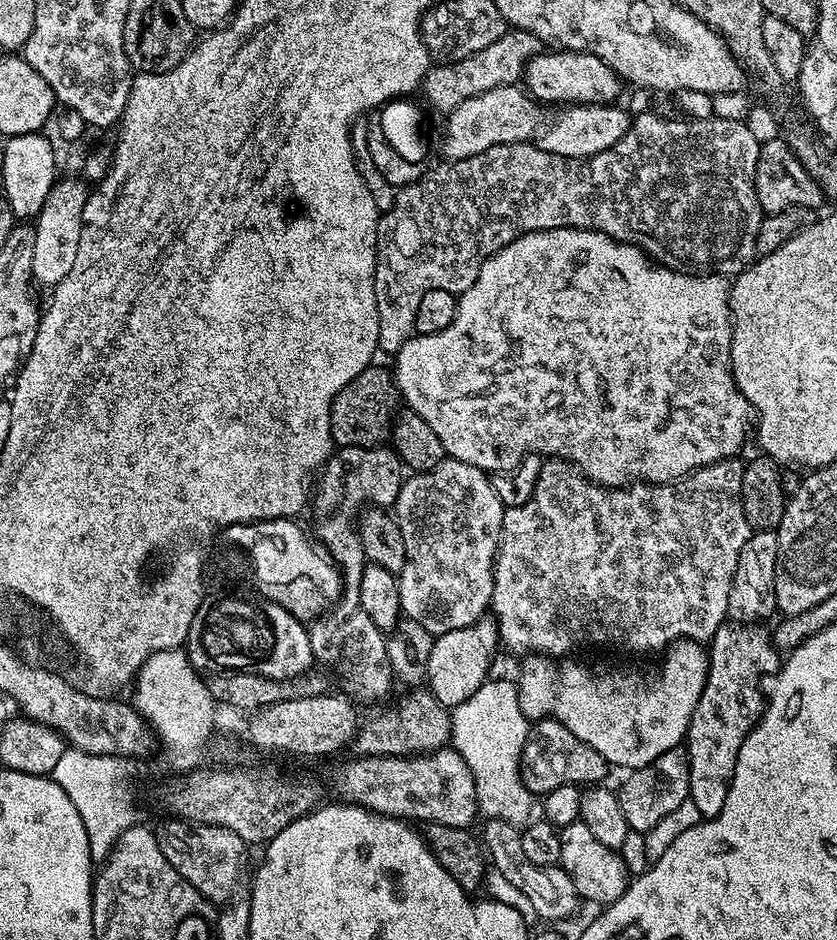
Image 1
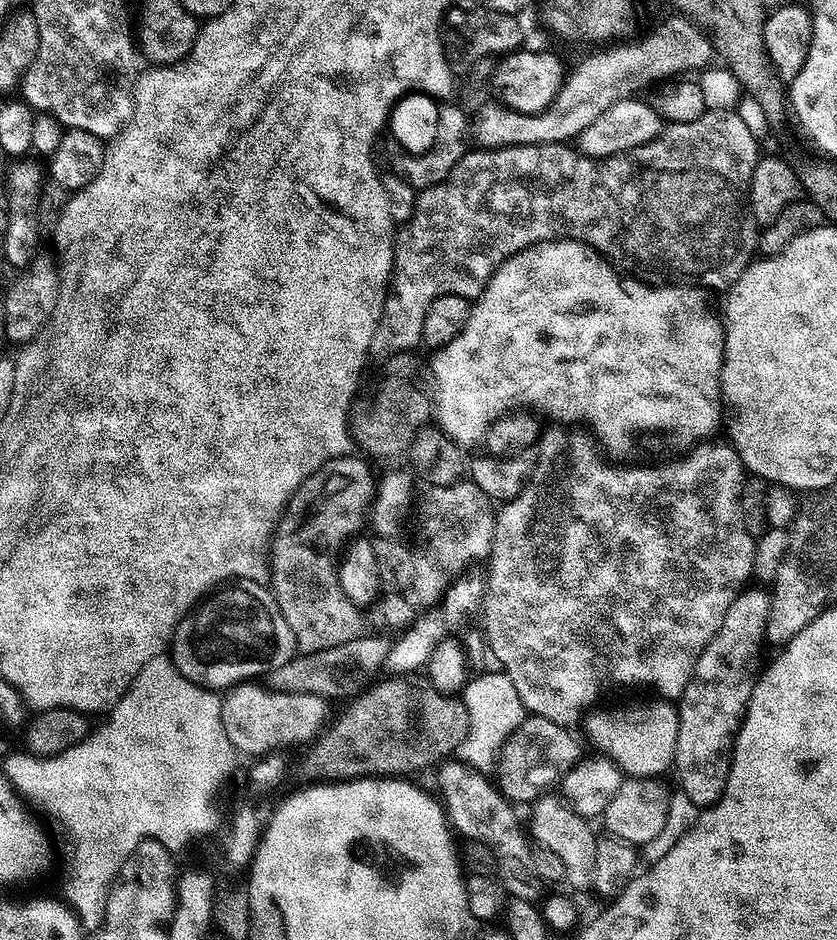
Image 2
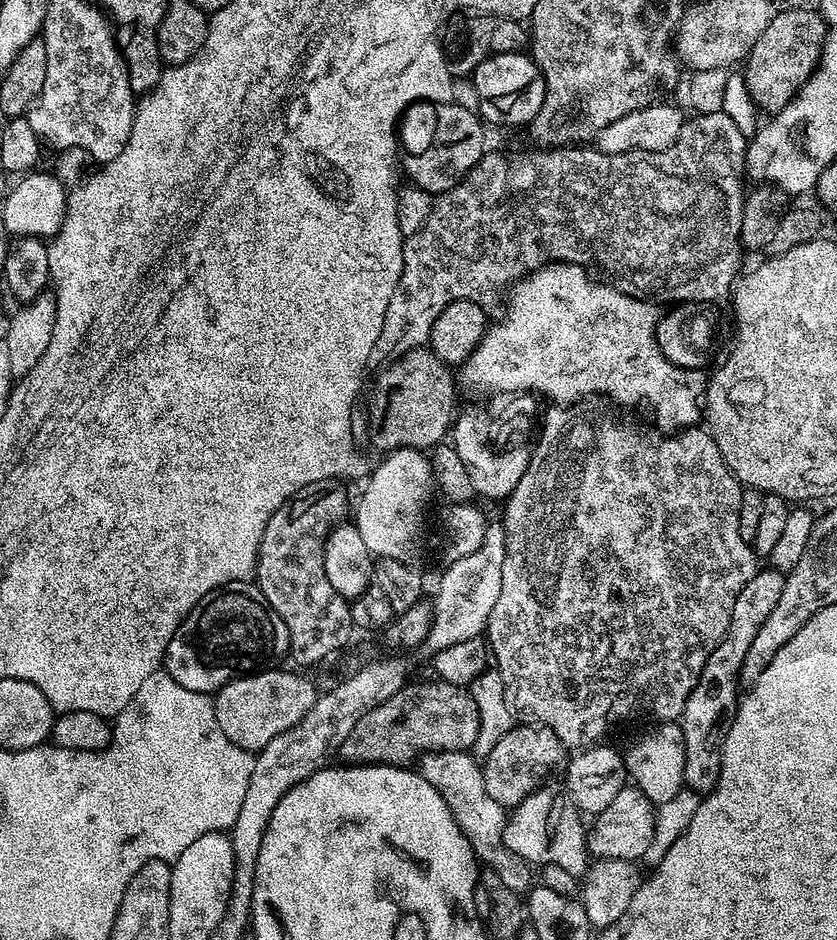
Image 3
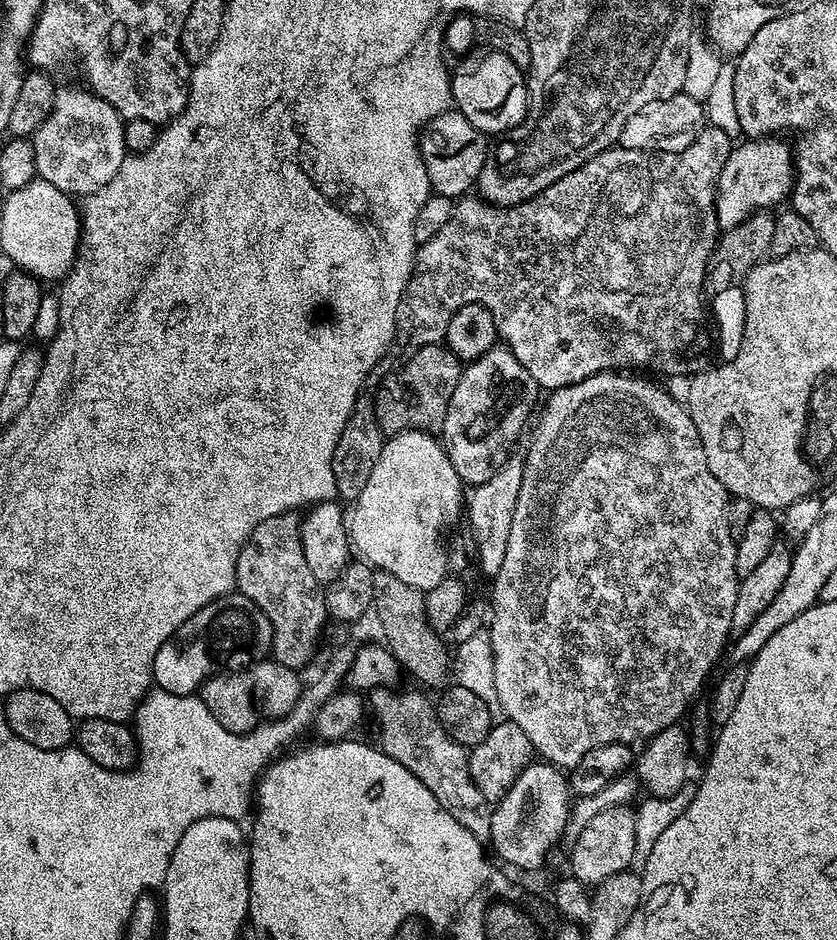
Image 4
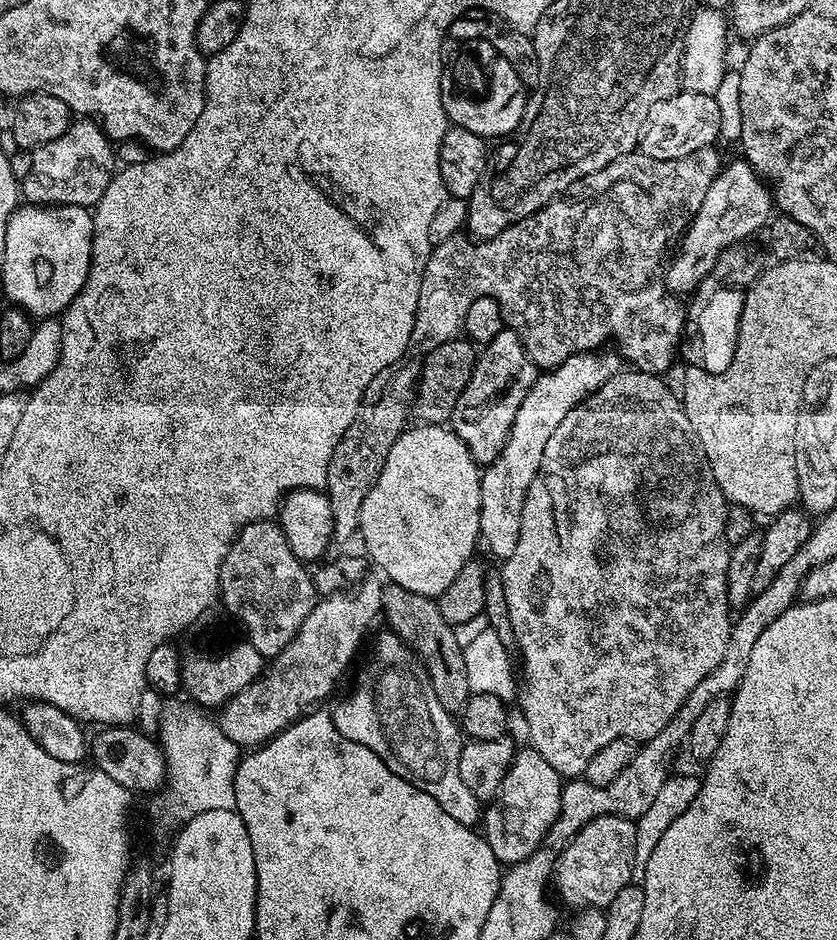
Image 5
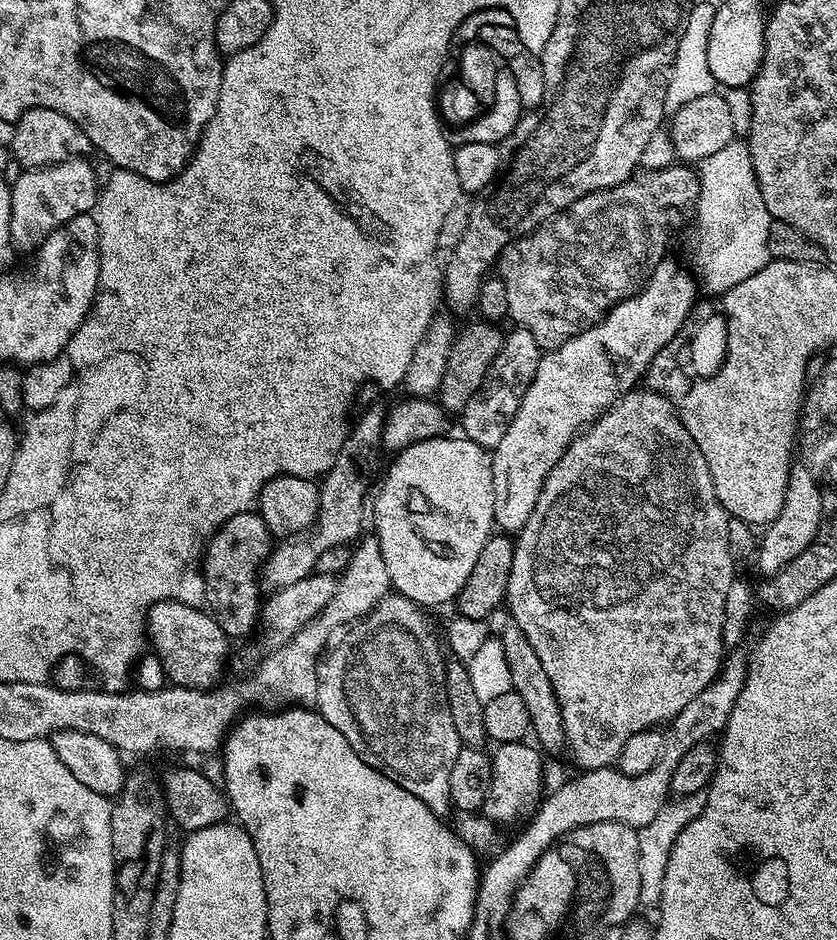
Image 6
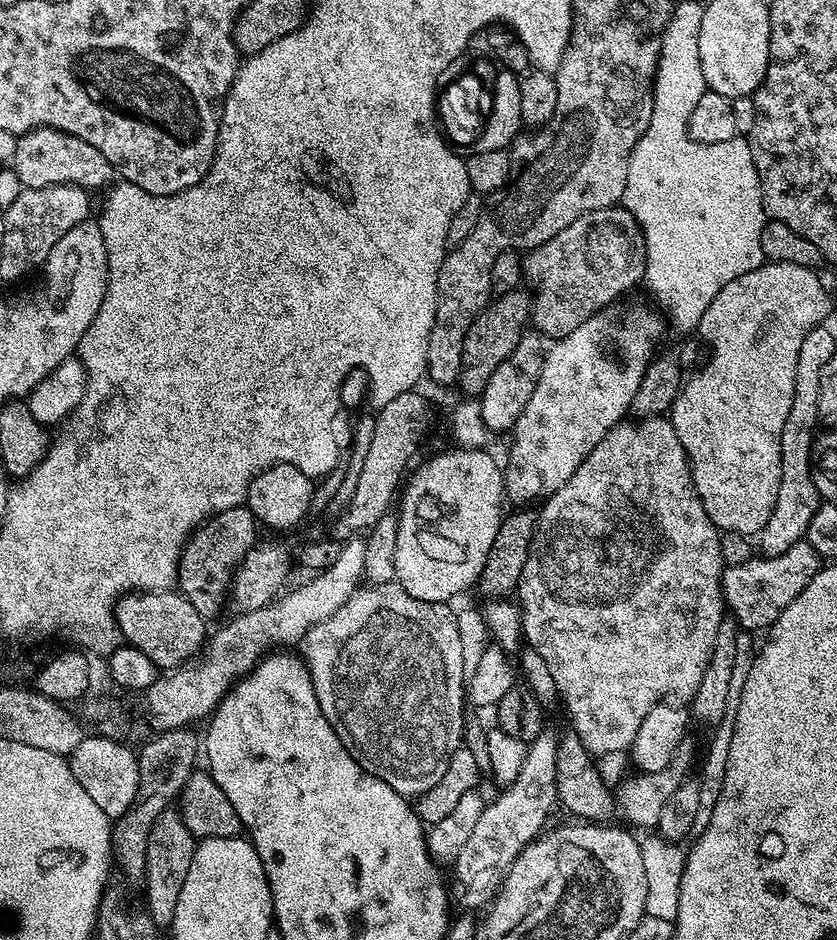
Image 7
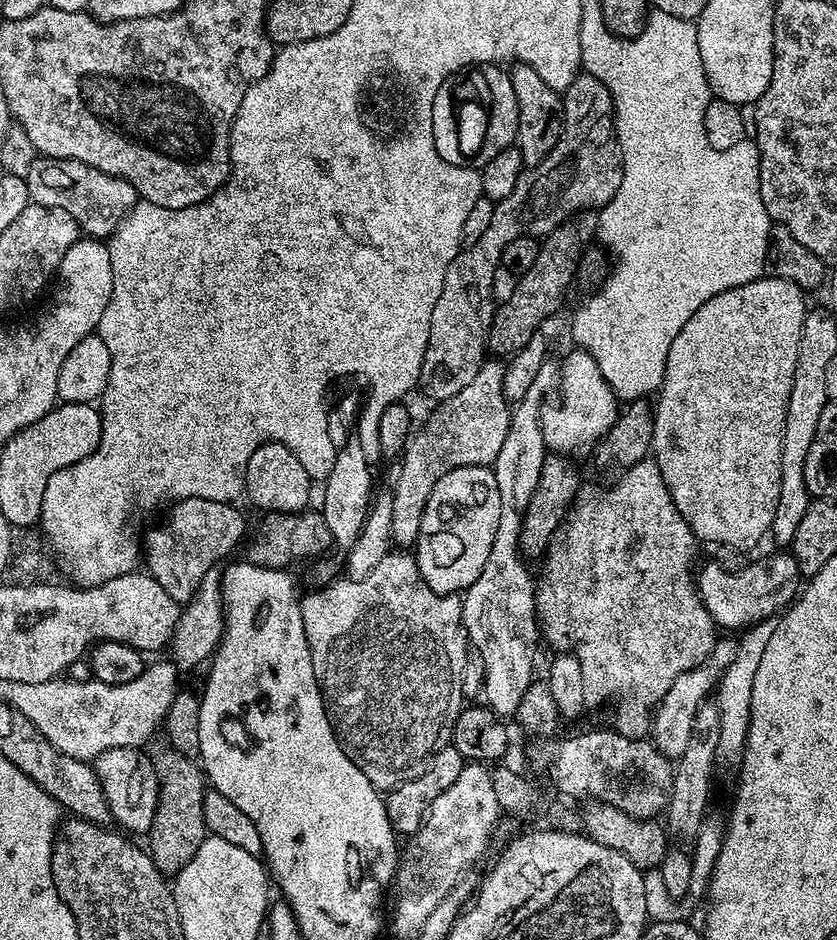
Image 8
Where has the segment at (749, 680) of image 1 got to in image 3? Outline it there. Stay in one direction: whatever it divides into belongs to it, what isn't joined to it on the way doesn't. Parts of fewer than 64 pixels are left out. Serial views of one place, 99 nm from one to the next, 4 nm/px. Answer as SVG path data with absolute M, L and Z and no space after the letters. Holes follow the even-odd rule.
M780 570L767 571L756 571L754 578L750 578L750 582L742 586L742 594L734 598L734 610L730 610L730 626L722 642L718 642L710 658L706 658L702 674L694 690L690 690L690 698L686 698L684 712L678 721L686 752L684 783L697 794L711 792L718 782L722 766L722 746L732 720L736 717L738 697L742 692L739 678L742 658L746 658L746 650L750 650L750 642L754 642L762 622L770 618L770 610L778 606L778 594L784 585L785 573Z

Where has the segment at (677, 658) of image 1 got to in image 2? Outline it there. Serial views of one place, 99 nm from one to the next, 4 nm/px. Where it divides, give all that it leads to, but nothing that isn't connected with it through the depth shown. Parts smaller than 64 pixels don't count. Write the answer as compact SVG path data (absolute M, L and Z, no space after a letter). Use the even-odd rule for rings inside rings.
M664 698L644 700L641 704L624 704L621 708L600 708L589 711L582 729L588 735L595 751L609 756L624 773L625 777L663 777L664 771L671 769L676 755L680 713L675 703Z

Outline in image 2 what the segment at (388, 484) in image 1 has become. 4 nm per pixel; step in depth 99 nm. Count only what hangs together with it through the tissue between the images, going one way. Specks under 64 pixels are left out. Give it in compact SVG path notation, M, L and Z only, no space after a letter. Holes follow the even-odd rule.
M356 454L339 456L330 462L326 462L320 471L314 473L306 482L302 482L304 492L294 493L296 504L287 504L284 513L288 520L296 520L300 528L308 524L308 528L324 528L324 532L304 532L300 540L296 536L284 536L284 540L271 537L270 540L270 587L272 595L278 602L278 610L282 610L282 618L286 618L286 626L296 639L296 647L301 653L317 652L318 650L330 650L330 646L342 646L342 642L350 642L361 635L363 624L366 620L362 617L361 609L357 608L340 585L340 569L338 567L338 553L353 538L361 535L360 527L369 515L374 503L376 489L378 487L377 473L372 473L372 468L367 459Z

